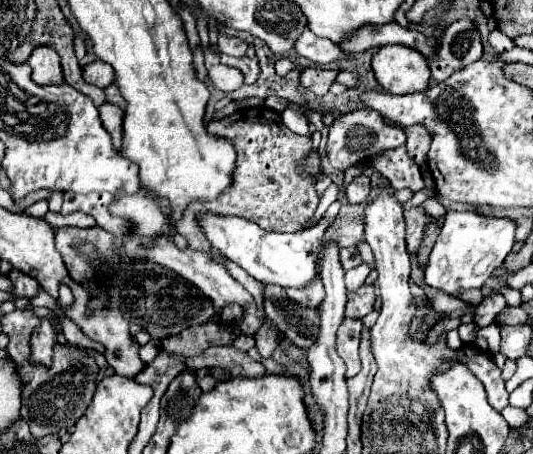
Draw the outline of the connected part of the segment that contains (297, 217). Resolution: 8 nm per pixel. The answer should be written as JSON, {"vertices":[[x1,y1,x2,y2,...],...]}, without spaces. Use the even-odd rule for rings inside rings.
{"vertices":[[251,107,239,109,229,117,209,121,207,125,215,135,225,135,233,141,237,151,237,171,233,171,233,187,223,195,223,199,213,203,193,203,189,211,185,211,181,223,177,223,177,233,187,239,191,249,209,251,211,243,207,241,197,215,215,213,215,215,235,215,257,223,267,231,279,233,295,233,307,229,317,209,317,193,313,187,305,187,297,175,293,175,293,163,309,151,311,137,301,137,289,131,281,123,281,115,267,107]]}

